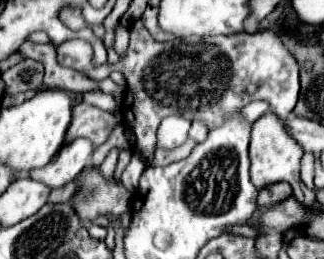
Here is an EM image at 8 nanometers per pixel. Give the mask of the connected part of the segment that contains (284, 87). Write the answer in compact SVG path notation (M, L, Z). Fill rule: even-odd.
M137 19L137 21L133 21L129 33L131 33L129 51L115 65L91 67L91 45L81 39L65 41L61 47L57 47L57 57L59 57L59 63L65 67L71 67L77 71L89 71L89 75L95 81L105 79L111 71L121 71L125 75L127 95L125 95L125 103L121 105L121 113L123 113L123 121L129 123L131 131L135 133L135 137L137 137L135 147L141 149L147 165L151 163L151 161L147 161L147 153L151 153L155 147L155 131L157 131L161 119L167 115L181 115L191 121L203 121L207 125L207 129L211 131L211 129L219 127L221 123L225 123L229 119L229 115L239 113L247 103L251 103L255 99L267 101L271 111L279 119L287 119L291 115L293 107L297 105L299 65L293 59L293 55L289 55L289 51L285 49L285 45L281 43L281 39L275 31L257 31L253 35L235 33L235 35L219 35L219 37L205 37L205 39L187 37L187 39L173 39L167 43L159 43L151 37L151 33Z

